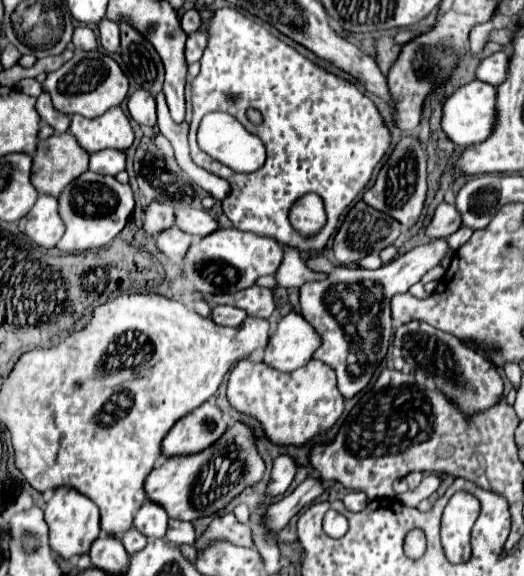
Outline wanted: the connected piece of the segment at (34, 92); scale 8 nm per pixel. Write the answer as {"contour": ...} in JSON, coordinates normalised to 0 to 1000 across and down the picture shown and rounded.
{"contour":[[[42,137],[34,144],[34,155],[46,158],[50,165],[61,165],[61,168],[73,168],[80,161],[80,144],[69,141],[69,137]]]}

